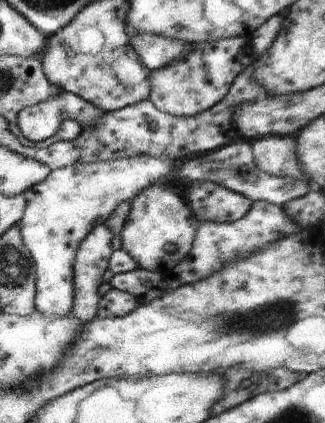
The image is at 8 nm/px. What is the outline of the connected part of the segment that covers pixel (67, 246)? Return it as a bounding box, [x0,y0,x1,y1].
[16,155,177,315]

